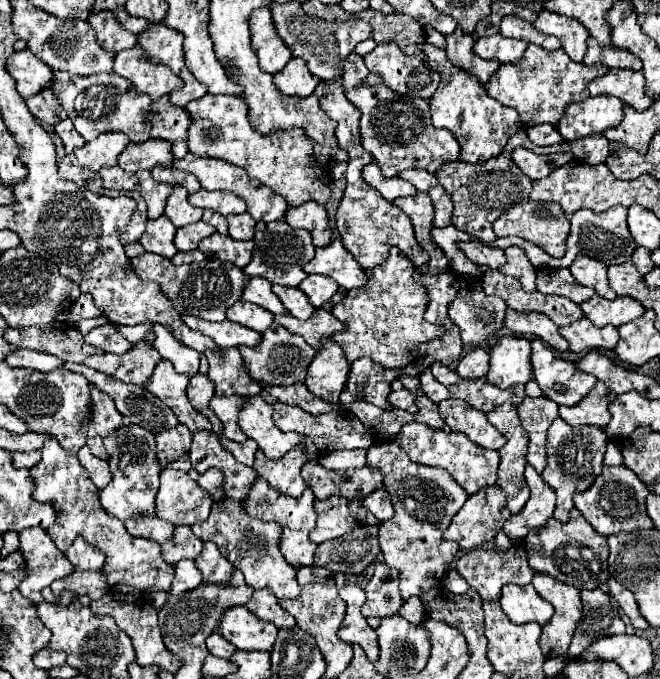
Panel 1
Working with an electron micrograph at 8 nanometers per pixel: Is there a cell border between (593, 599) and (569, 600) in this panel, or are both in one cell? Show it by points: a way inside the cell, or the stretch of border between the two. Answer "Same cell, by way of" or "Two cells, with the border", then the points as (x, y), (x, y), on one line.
Two cells, with the border (567, 657), (569, 646), (573, 641), (574, 635), (576, 634), (579, 622), (582, 620), (582, 600), (580, 597), (580, 591)

